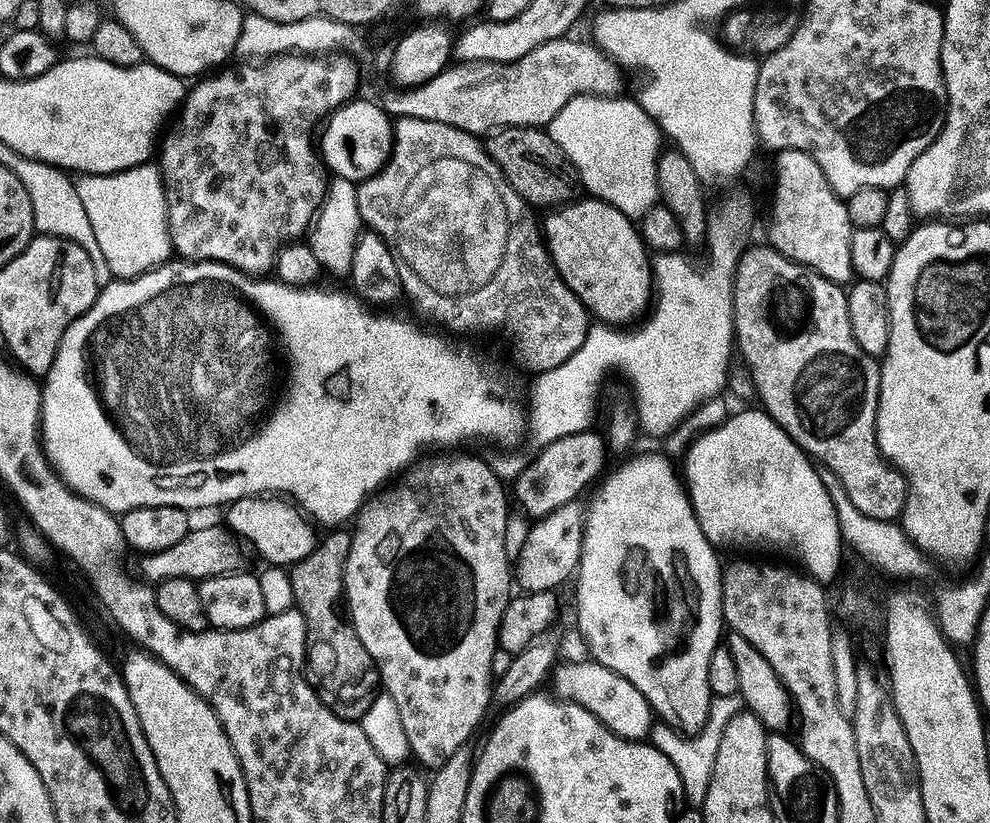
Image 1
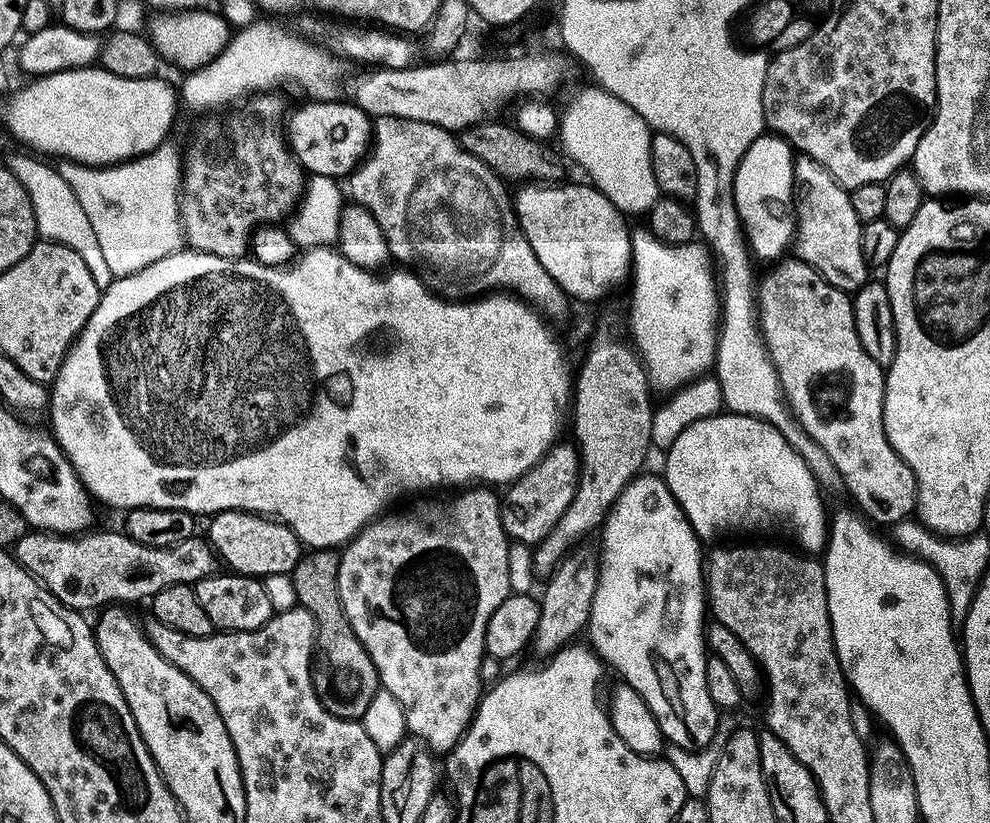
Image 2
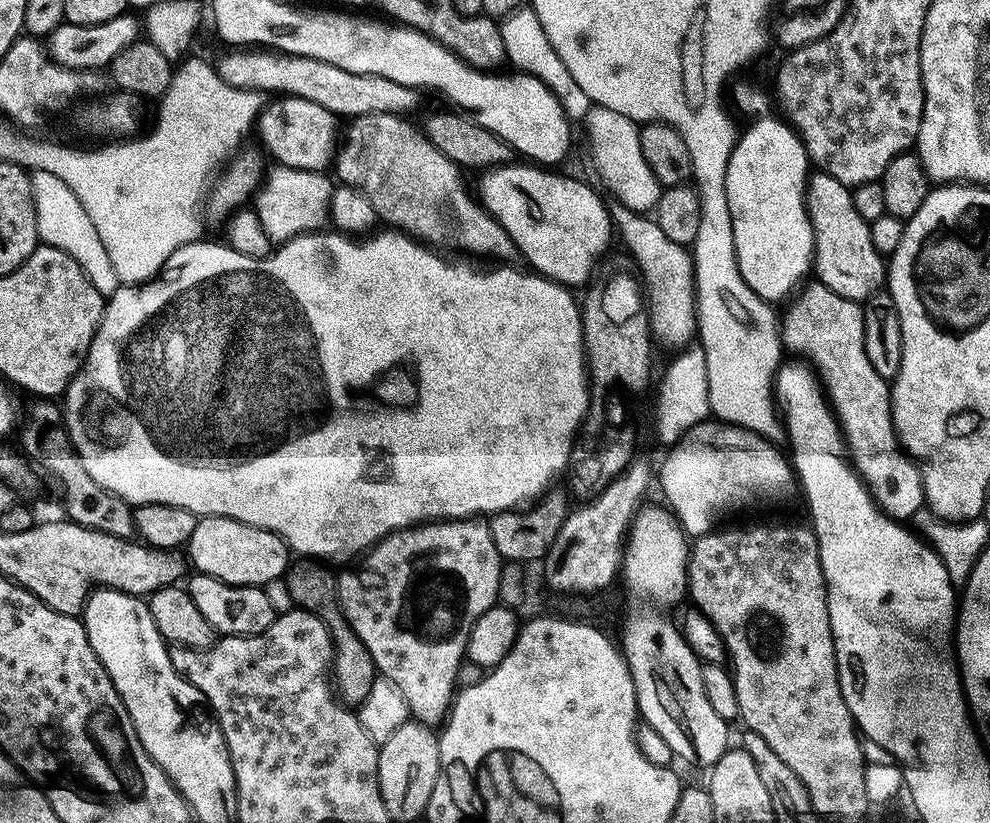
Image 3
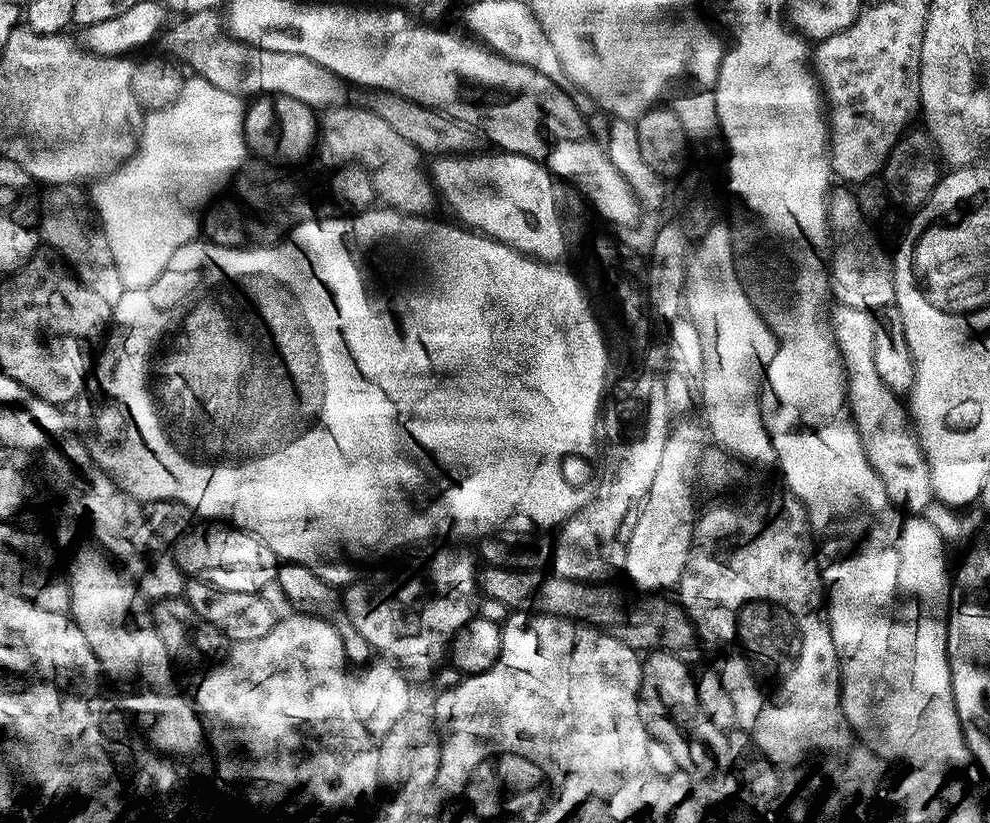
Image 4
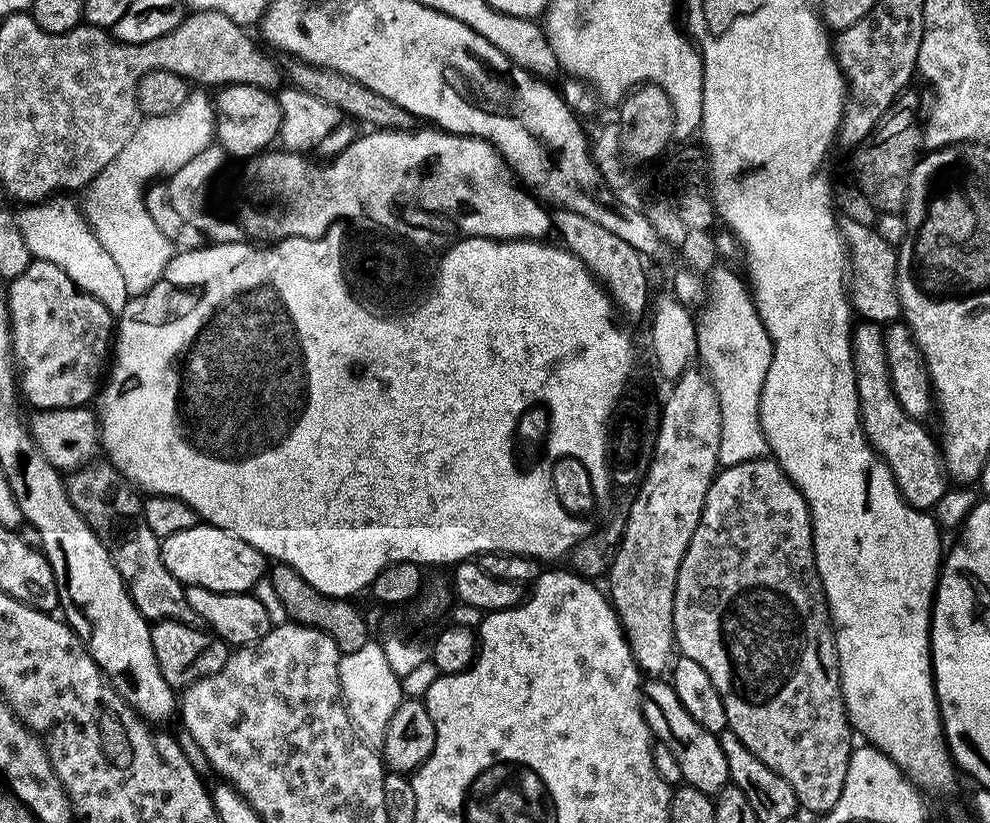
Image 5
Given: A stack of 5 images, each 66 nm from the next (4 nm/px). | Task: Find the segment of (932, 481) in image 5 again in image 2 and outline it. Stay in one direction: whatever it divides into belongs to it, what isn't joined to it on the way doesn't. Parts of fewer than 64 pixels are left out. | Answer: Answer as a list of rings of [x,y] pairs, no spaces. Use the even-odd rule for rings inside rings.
[[[785,259],[773,268],[758,284],[758,315],[761,336],[779,376],[788,411],[801,430],[829,454],[855,507],[873,525],[893,526],[913,519],[917,515],[918,482],[914,470],[902,462],[886,438],[886,372],[866,354],[866,346],[858,338],[853,299],[830,287],[799,259]],[[792,312],[798,314],[802,320],[798,326],[806,332],[792,332]],[[820,314],[826,316],[822,324],[816,322]]]

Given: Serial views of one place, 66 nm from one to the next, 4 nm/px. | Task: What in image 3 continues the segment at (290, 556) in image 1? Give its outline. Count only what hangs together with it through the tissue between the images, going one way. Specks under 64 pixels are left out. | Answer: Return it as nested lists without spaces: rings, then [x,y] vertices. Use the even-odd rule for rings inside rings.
[[[206,516],[198,522],[194,538],[190,538],[186,549],[191,567],[201,576],[218,578],[230,586],[267,589],[276,580],[284,580],[290,567],[290,549],[280,536],[238,522],[234,518]]]

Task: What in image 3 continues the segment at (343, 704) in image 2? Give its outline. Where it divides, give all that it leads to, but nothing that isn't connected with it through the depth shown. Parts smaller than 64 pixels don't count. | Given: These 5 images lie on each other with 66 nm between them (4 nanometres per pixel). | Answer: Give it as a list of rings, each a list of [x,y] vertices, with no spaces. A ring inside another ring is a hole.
[[[304,558],[296,563],[289,567],[286,577],[286,583],[292,595],[292,603],[297,609],[314,614],[328,627],[334,649],[334,659],[330,665],[330,672],[334,677],[334,688],[339,699],[348,706],[364,704],[366,698],[370,698],[370,690],[374,690],[378,679],[376,663],[370,654],[370,650],[366,650],[362,638],[358,638],[358,634],[350,626],[348,619],[345,618],[344,611],[340,609],[337,573],[332,573],[335,571],[331,567],[311,558]]]

